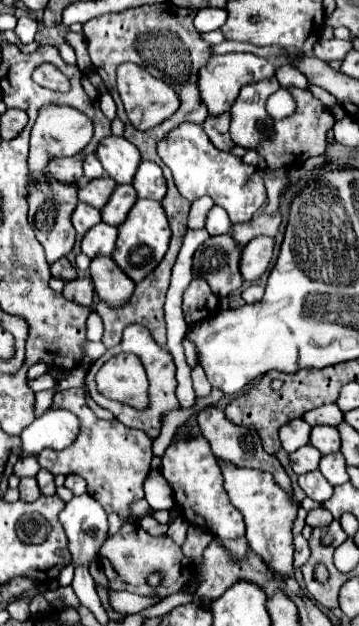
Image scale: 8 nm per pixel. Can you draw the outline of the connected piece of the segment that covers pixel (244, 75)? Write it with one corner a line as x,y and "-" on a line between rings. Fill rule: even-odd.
227,53
227,55
215,55
207,61
207,65
201,69
199,77
197,77
197,87
199,87
199,95
201,95
201,103
207,107
211,117
219,117
221,113
229,111
231,105
235,103
239,89
247,83
253,81
261,81
261,79
269,79
275,75
277,65
255,57
251,53

